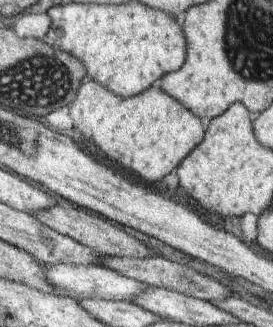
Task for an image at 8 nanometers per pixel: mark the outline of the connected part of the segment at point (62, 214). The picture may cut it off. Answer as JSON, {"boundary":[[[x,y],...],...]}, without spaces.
{"boundary":[[[56,204],[44,210],[31,212],[30,215],[36,217],[39,221],[43,221],[45,225],[48,225],[51,229],[55,229],[56,232],[79,241],[80,244],[86,245],[99,254],[140,258],[156,254],[155,250],[129,236],[126,232],[120,230],[120,228],[112,226],[108,220],[104,220],[100,216],[94,216],[94,214],[88,214],[86,210],[82,210],[79,207],[63,208]]]}

